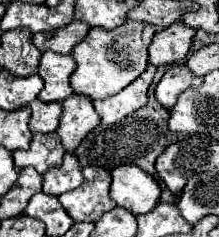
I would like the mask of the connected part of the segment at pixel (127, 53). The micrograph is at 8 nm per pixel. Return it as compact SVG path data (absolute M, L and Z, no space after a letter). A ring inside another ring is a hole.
M126 21L124 25L104 31L104 29L90 29L90 33L80 41L72 57L76 59L78 67L70 77L70 85L74 93L86 95L90 99L104 99L110 95L116 95L126 85L130 85L136 77L140 77L148 65L148 45L156 33L154 25L138 23L138 21Z

